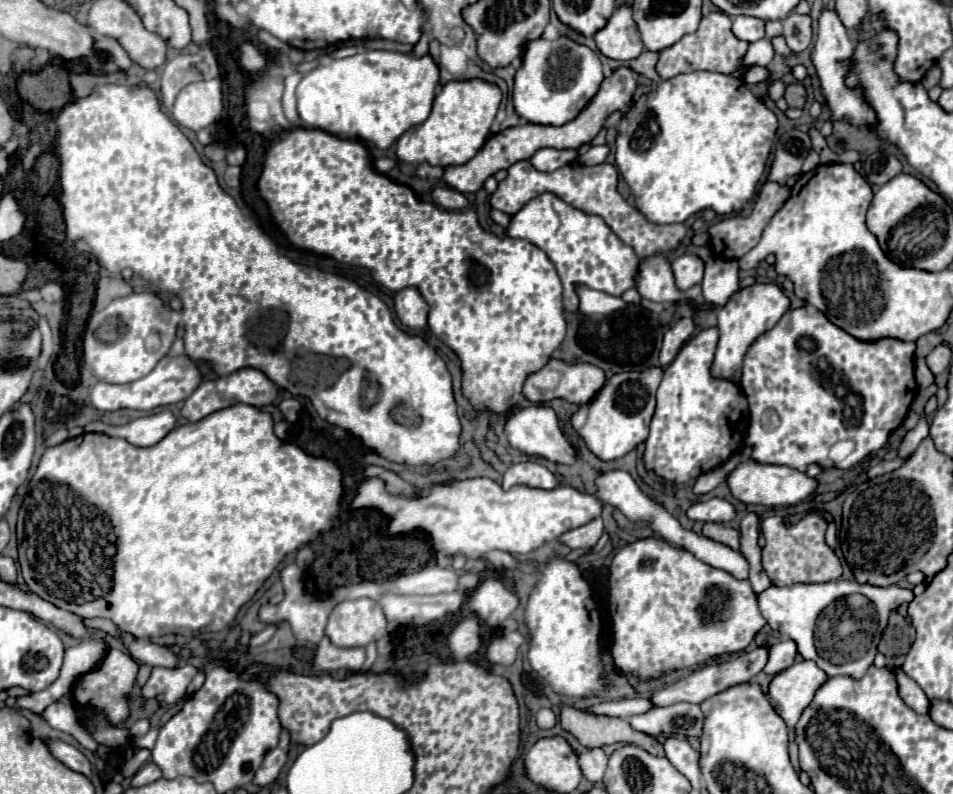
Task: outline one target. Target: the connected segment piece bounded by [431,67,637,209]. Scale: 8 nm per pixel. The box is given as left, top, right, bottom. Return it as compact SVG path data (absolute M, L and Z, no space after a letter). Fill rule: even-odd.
M619 67L611 73L611 77L605 77L605 81L601 83L597 95L589 101L589 105L569 123L557 127L557 125L533 125L533 123L521 123L517 127L509 127L501 133L495 133L487 139L487 143L475 153L473 159L469 159L467 163L463 165L449 165L445 169L445 175L443 175L443 181L453 187L453 189L447 189L447 187L435 187L431 191L431 197L433 197L433 203L445 207L445 209L461 209L467 205L467 199L463 193L475 193L477 189L483 187L485 179L495 175L499 169L509 169L513 163L517 161L523 161L523 159L531 159L533 153L537 149L543 149L543 147L553 147L553 149L577 149L579 145L585 145L585 143L591 143L591 139L599 133L599 129L603 127L607 115L611 115L613 111L623 111L629 107L631 99L633 99L633 93L637 89L637 77L635 77L635 71L629 69L629 67Z

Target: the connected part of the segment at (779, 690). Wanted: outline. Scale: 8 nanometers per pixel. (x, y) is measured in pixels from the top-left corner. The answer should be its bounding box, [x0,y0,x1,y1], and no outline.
[767,661,825,729]

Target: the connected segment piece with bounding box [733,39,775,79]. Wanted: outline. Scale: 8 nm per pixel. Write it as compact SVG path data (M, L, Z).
M759 39L759 41L751 43L747 53L745 53L745 61L741 61L741 69L737 69L737 73L733 73L733 77L743 79L749 67L767 65L773 59L773 55L775 55L775 51L773 51L769 39Z

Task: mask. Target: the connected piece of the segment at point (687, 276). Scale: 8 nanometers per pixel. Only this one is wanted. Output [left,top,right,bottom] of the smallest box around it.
[673,253,703,291]

